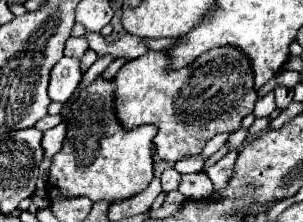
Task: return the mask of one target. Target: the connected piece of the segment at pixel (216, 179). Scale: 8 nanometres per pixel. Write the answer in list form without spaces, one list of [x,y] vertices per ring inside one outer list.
[[[232,150],[232,152],[228,152],[222,160],[218,160],[214,166],[206,168],[206,174],[208,174],[208,178],[212,180],[214,188],[222,190],[222,188],[228,184],[230,176],[232,176],[234,162],[236,162],[236,156],[238,156],[238,152],[236,152],[236,150]]]

